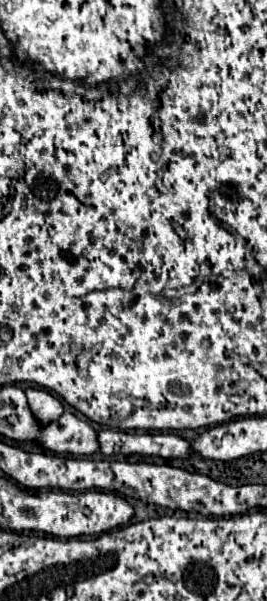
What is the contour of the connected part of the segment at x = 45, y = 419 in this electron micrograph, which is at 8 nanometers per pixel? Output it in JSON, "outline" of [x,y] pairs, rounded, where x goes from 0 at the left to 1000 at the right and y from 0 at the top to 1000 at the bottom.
{"outline":[[[97,647],[97,661],[105,661],[112,684],[127,697],[150,704],[150,710],[172,710],[180,704],[210,700],[240,687],[232,671],[165,647]]]}

